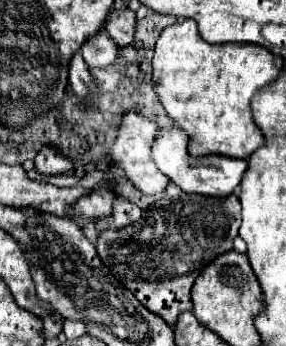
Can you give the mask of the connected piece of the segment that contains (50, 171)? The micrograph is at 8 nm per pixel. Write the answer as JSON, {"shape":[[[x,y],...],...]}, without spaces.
{"shape":[[[44,146],[40,150],[40,154],[34,158],[34,170],[38,176],[58,176],[64,174],[72,168],[72,160],[64,158],[56,148],[52,146]]]}

